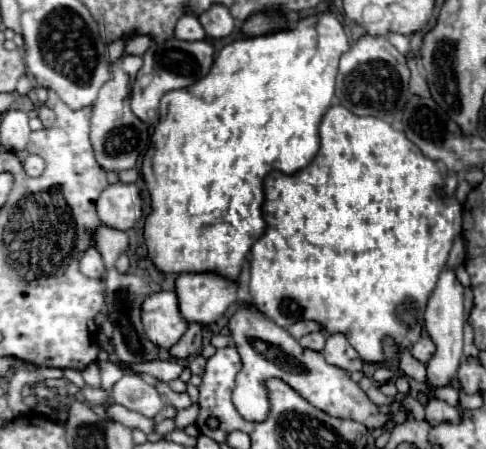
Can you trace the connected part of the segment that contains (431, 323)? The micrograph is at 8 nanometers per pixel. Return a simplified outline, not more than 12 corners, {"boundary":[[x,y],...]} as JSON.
{"boundary":[[443,270],[425,330],[429,386],[451,386],[463,358],[463,286]]}

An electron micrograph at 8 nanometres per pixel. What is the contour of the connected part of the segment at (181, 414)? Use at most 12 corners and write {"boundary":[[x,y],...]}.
{"boundary":[[191,404],[185,410],[177,410],[175,426],[183,430],[195,424],[199,404]]}

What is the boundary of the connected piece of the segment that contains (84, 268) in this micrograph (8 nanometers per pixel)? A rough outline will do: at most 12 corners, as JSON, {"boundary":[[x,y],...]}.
{"boundary":[[97,248],[85,250],[81,272],[103,278],[105,266]]}

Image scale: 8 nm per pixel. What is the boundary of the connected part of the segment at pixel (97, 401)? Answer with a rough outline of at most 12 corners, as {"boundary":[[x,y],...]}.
{"boundary":[[85,386],[81,394],[91,406],[107,404],[107,390]]}

